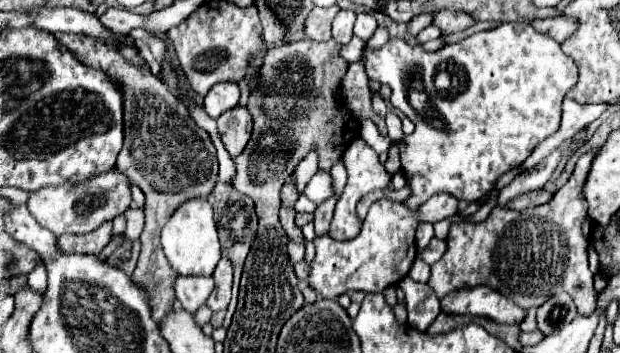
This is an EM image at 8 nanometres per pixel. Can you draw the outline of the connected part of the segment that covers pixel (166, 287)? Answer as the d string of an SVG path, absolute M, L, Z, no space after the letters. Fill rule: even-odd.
M54 33L54 37L68 47L68 51L72 51L80 63L108 71L108 75L118 81L116 85L122 85L124 145L120 149L116 167L126 173L130 183L138 185L146 197L146 227L140 235L142 251L132 273L132 281L142 289L148 289L152 319L160 323L172 307L172 281L178 277L172 265L168 265L168 259L160 247L160 229L180 203L194 197L206 197L214 189L218 179L216 149L210 141L210 135L194 123L194 119L188 115L188 109L184 109L184 105L166 89L166 85L148 69L144 69L144 65L132 65L132 61L126 57L120 57L120 49L116 49L112 41L100 41L98 37L78 33Z

